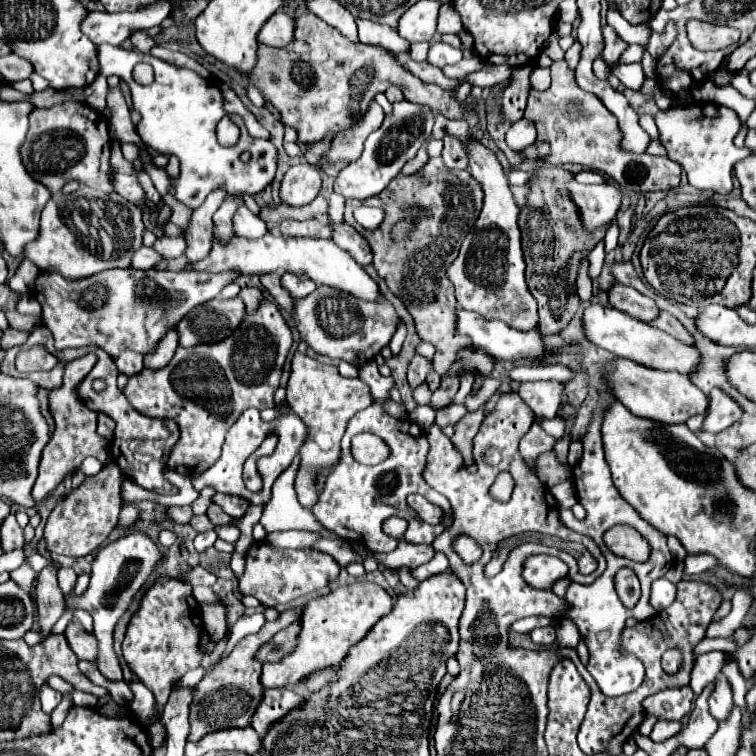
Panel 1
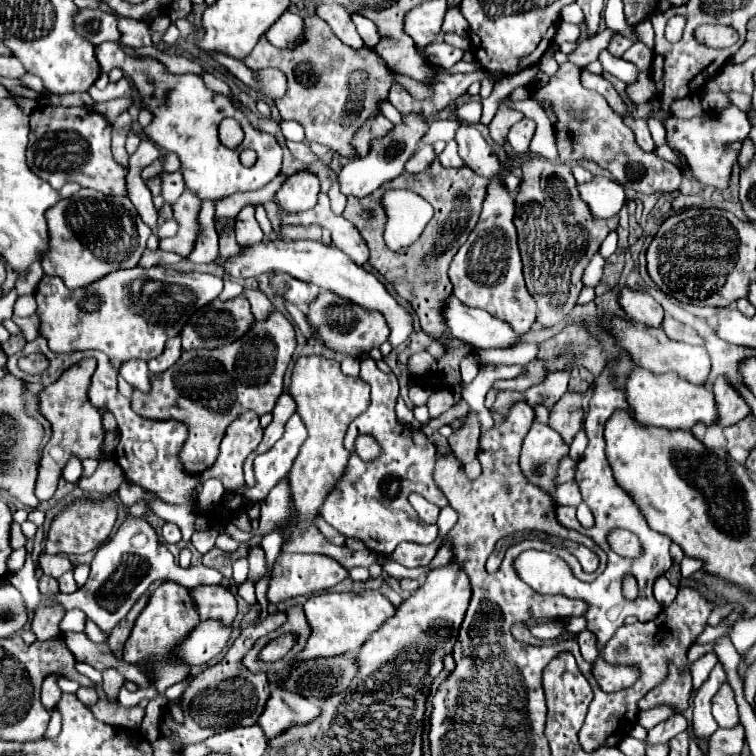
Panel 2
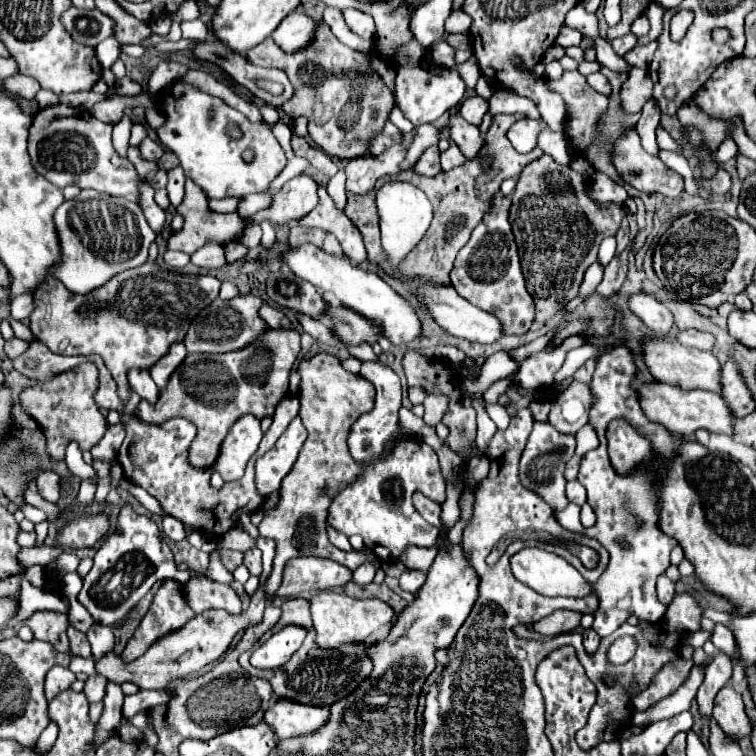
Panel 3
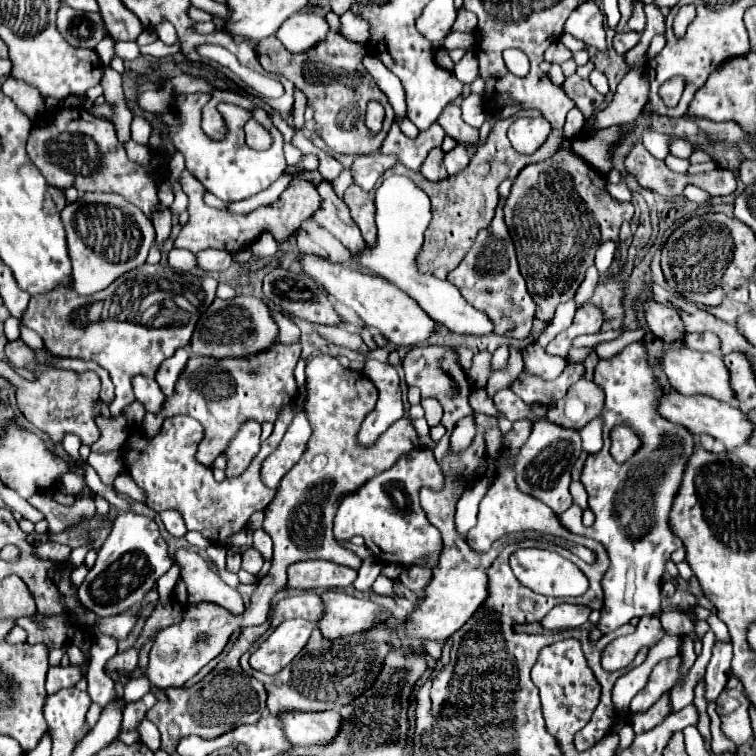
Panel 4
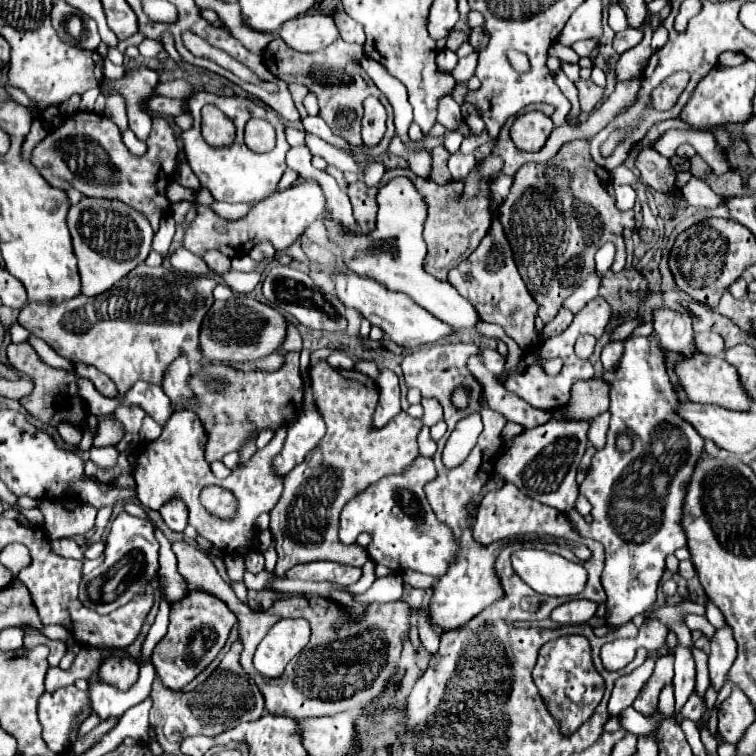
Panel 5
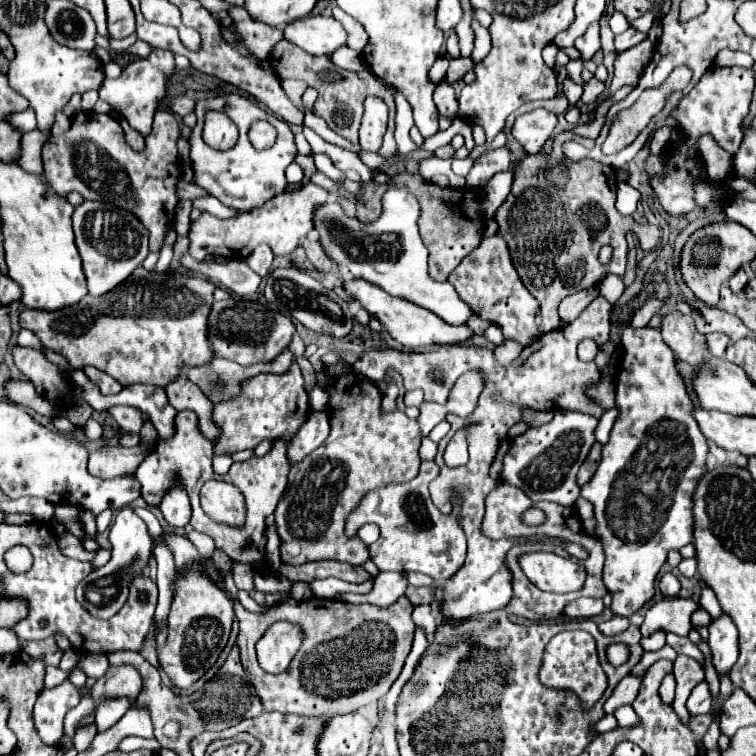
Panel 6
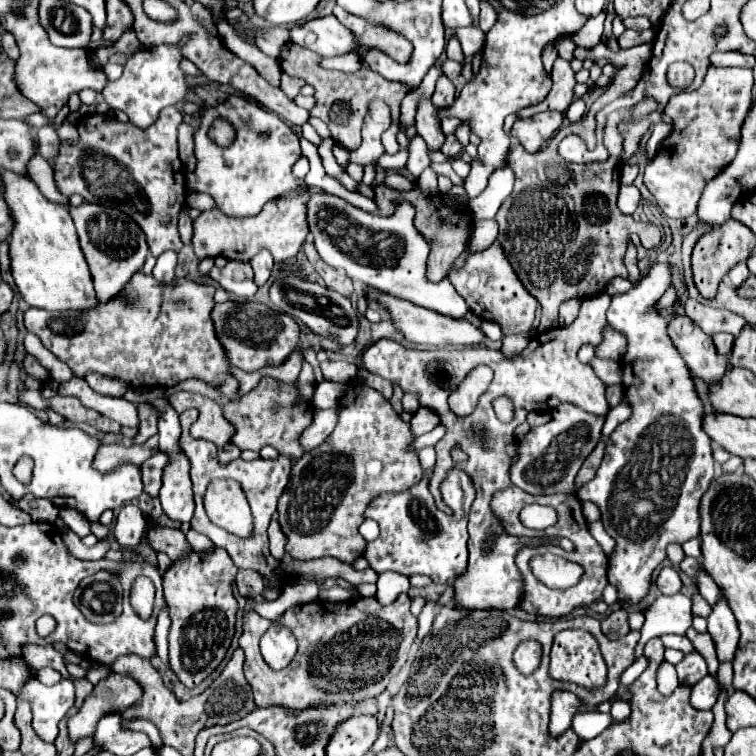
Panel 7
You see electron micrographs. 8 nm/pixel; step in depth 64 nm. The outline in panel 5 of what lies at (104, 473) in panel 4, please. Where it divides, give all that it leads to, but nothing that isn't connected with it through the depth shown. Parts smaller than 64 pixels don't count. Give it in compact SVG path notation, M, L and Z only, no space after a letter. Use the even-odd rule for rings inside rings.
M116 447L94 448L90 450L89 459L100 468L112 468L116 464L119 451Z

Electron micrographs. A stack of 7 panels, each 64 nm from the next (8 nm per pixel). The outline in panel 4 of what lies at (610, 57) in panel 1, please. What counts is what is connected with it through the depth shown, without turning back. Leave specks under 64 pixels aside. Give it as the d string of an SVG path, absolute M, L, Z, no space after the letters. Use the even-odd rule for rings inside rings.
M628 30L628 32L616 32L616 36L614 36L614 50L618 54L624 54L630 48L634 48L638 40L640 40L638 32L632 32L632 30Z

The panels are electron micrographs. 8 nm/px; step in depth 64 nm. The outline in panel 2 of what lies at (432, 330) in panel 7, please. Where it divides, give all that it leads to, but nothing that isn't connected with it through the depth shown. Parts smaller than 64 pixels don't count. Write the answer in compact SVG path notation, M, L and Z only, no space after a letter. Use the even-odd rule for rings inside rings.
M268 240L268 242L260 242L256 246L244 248L238 256L230 258L230 260L222 260L218 258L218 262L224 264L226 272L236 276L236 278L252 278L264 272L286 272L298 280L316 284L320 288L324 288L326 292L334 292L358 306L362 306L364 310L370 312L380 312L384 314L388 328L390 328L390 336L388 342L392 344L392 348L396 348L398 344L402 344L410 334L412 334L412 316L410 312L400 306L394 296L386 290L386 286L372 274L366 272L362 266L354 264L342 250L338 250L336 246L326 246L322 242L314 242L314 240Z

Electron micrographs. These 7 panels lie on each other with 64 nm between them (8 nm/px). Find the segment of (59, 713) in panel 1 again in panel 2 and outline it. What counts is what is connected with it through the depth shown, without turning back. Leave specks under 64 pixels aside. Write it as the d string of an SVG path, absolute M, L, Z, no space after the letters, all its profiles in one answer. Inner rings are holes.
M54 710L52 712L52 718L50 718L50 724L48 724L48 730L44 734L44 738L56 738L60 734L60 726L62 726L62 718L60 714Z

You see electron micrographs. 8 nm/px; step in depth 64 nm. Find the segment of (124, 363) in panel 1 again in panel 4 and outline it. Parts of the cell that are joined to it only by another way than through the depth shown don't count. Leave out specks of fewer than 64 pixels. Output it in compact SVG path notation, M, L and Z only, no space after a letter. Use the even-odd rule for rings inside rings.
M136 376L136 378L132 380L132 386L134 386L134 396L136 396L136 400L142 402L142 406L144 406L148 412L152 412L152 414L160 412L160 408L162 408L162 404L164 404L166 396L160 392L160 386L156 384L156 380L152 380L152 378L146 380L144 376Z

